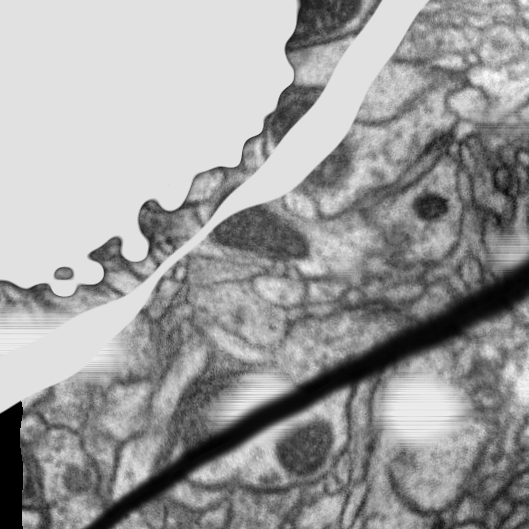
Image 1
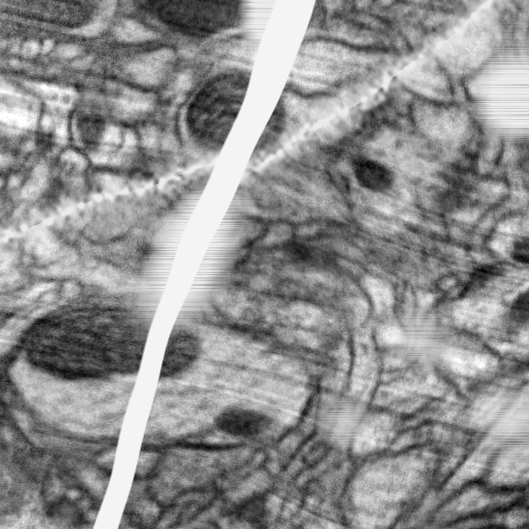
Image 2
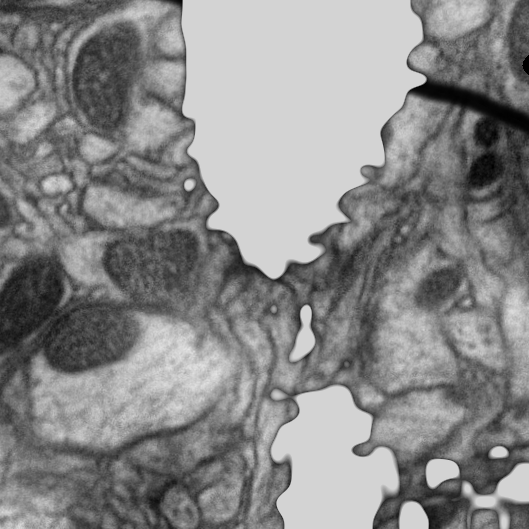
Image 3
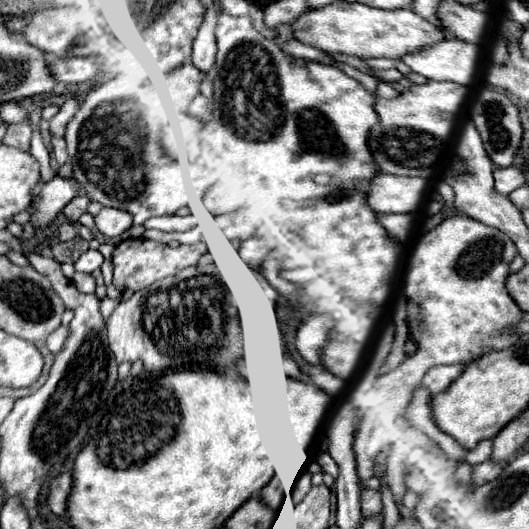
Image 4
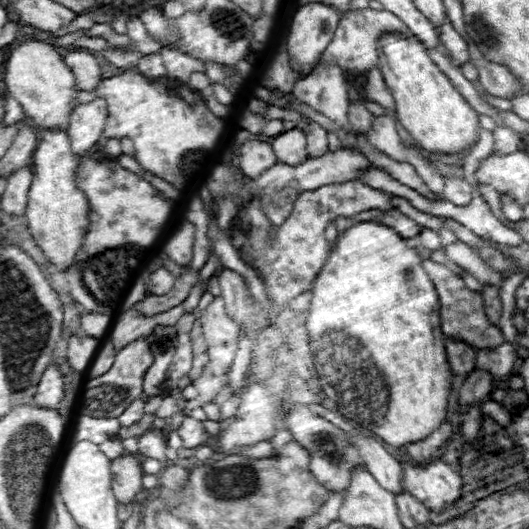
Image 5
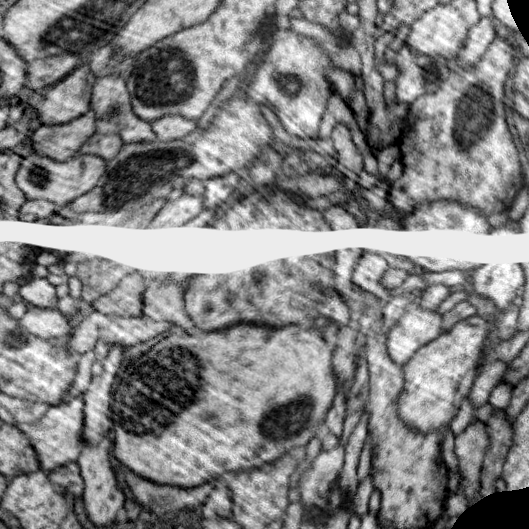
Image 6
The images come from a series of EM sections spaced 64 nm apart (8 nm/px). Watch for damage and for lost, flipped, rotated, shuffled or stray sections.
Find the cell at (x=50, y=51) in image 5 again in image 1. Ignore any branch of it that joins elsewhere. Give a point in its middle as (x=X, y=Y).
(x=508, y=88)

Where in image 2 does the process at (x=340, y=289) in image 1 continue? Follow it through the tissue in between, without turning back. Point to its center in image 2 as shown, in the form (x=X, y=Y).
(x=248, y=232)

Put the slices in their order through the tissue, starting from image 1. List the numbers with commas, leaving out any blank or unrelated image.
1, 6, 2, 5, 3, 4

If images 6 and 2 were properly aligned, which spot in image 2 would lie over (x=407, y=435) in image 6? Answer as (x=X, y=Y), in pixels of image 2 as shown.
(x=334, y=522)

